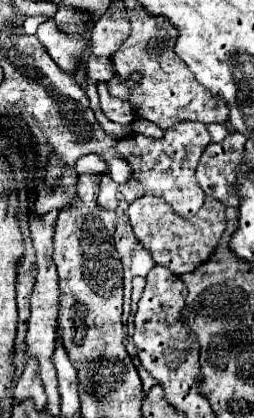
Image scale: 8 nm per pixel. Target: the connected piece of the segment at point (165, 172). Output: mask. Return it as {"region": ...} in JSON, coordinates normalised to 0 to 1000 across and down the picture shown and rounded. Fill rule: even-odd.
{"region":[[[720,289],[657,309],[634,333],[594,328],[484,328],[461,337],[461,366],[516,395],[524,414],[492,433],[500,447],[563,447],[571,467],[610,467],[657,481],[705,519],[760,519],[799,490],[807,462],[776,443],[768,400],[807,356],[831,342],[807,294],[791,289]]]}

